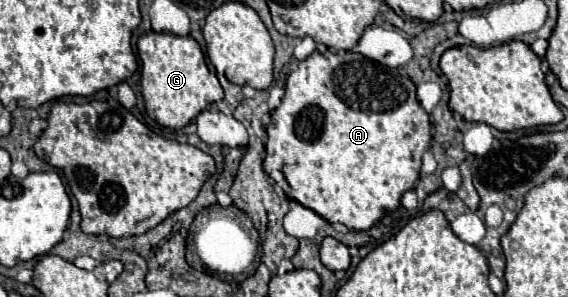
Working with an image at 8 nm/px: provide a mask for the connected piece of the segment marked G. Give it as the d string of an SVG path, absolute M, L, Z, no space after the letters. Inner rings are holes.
M147 33L137 41L137 51L143 63L141 93L147 115L163 127L181 129L191 123L211 103L223 99L223 89L215 75L209 73L199 43L193 37L173 33Z

